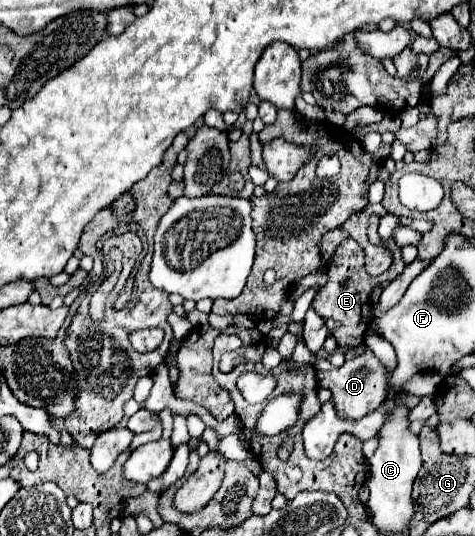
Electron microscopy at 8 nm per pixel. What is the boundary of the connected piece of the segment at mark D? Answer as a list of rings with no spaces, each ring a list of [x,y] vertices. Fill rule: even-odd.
[[[369,348],[361,356],[347,360],[341,368],[335,368],[329,362],[321,360],[315,364],[315,370],[317,370],[319,386],[329,388],[333,392],[335,408],[337,408],[339,416],[345,420],[357,420],[357,418],[377,410],[389,394],[389,390],[387,390],[387,378],[389,378],[387,368],[379,362],[379,358],[375,358],[375,354]]]

